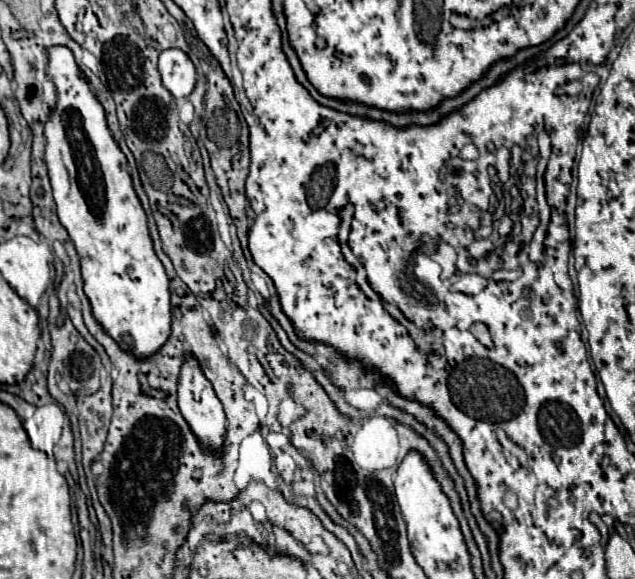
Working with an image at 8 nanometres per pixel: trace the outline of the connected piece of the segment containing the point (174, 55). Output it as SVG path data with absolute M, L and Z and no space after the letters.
M164 50L158 60L158 70L174 98L188 98L192 94L196 86L196 68L182 50Z

